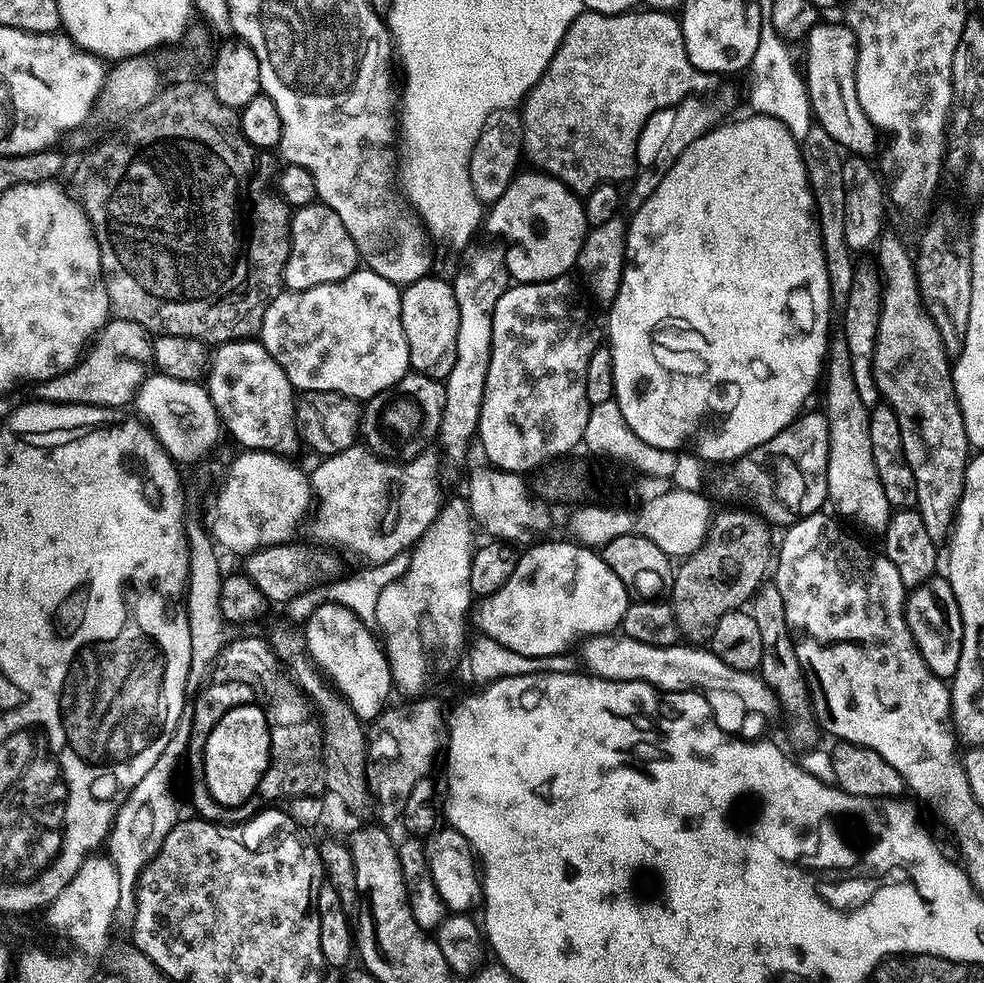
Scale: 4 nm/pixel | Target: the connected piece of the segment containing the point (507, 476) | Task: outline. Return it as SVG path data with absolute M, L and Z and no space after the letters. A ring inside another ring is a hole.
M483 466L484 468L476 468L473 470L472 473L468 476L468 492L466 491L466 499L468 501L469 510L471 512L471 519L475 521L477 525L478 523L481 524L482 527L485 528L486 531L489 532L489 537L495 538L497 541L500 542L517 542L516 540L520 540L523 538L524 535L527 534L527 532L544 532L547 530L548 527L552 524L552 516L550 513L548 513L549 505L545 503L543 499L535 500L534 497L532 497L532 492L530 489L528 489L527 484L524 482L525 477L521 475L521 473L518 472L503 472L501 468L496 468L493 466Z

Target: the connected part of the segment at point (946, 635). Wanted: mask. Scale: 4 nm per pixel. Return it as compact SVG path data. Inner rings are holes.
M936 574L919 584L917 588L911 589L905 601L905 616L923 663L940 679L948 680L955 677L959 673L960 658L964 656L961 648L963 628L957 600L947 577Z

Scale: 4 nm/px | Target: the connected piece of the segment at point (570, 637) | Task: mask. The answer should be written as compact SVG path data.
M548 540L544 548L522 552L526 566L517 565L508 580L512 610L497 611L496 622L486 630L491 640L518 654L558 656L567 653L576 639L608 634L623 625L630 603L628 587L606 566L599 551L577 542L572 546L568 548L564 540Z

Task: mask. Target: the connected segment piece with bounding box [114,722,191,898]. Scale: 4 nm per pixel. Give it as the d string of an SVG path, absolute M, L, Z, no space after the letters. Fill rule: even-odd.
M188 722L177 723L171 729L170 735L163 741L162 747L157 751L154 766L146 770L142 782L128 792L123 806L114 821L114 840L120 844L132 844L132 852L124 852L120 857L115 857L117 872L121 880L121 894L124 898L131 897L139 879L140 870L146 863L146 855L155 853L160 843L170 834L170 830L178 822L176 816L176 792L172 783L176 780L176 771L181 771L187 754L187 744L190 738L191 726ZM136 812L140 812L136 816Z

